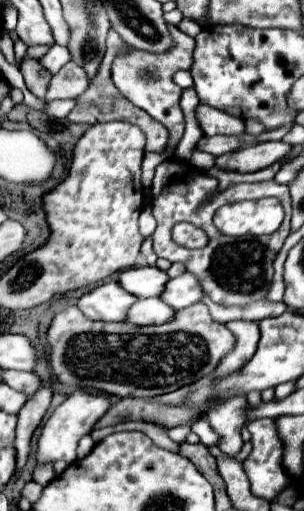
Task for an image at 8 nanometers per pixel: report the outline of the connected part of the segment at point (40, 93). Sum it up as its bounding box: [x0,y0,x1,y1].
[20,57,52,99]

